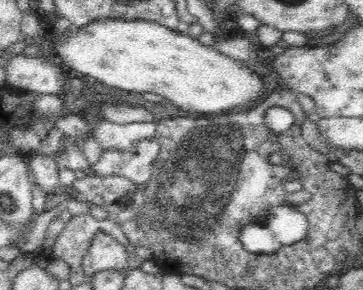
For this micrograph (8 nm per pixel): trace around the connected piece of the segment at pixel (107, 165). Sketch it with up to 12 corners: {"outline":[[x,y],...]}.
{"outline":[[156,138],[129,149],[102,149],[97,176],[150,179],[160,152]]}

